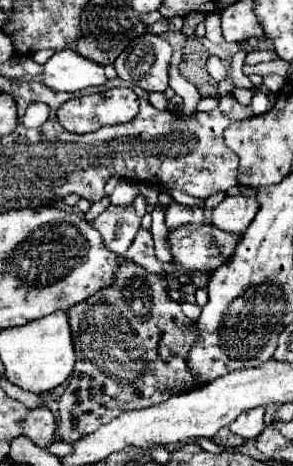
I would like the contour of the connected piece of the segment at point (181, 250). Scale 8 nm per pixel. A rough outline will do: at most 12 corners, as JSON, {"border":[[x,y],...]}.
{"border":[[212,224],[170,230],[174,262],[212,274],[240,236]]}

